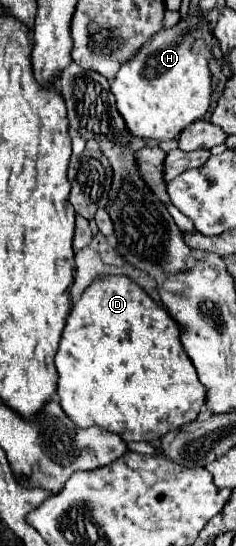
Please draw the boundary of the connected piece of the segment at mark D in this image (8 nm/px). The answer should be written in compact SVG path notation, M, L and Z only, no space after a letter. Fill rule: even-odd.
M99 275L81 295L79 301L73 303L71 315L67 319L61 343L59 343L59 351L55 355L55 367L59 373L59 381L57 381L57 395L59 395L59 403L63 407L63 411L69 415L69 419L73 423L77 423L79 427L101 427L105 431L113 431L119 433L125 441L151 441L157 437L163 437L165 433L169 433L171 429L183 427L187 423L191 423L197 415L201 405L205 403L205 387L201 385L201 381L197 379L197 371L193 369L193 363L189 361L189 355L185 353L181 339L179 339L179 325L175 323L175 319L169 315L169 311L165 307L159 307L147 293L143 287L139 287L133 279L129 279L127 275Z

